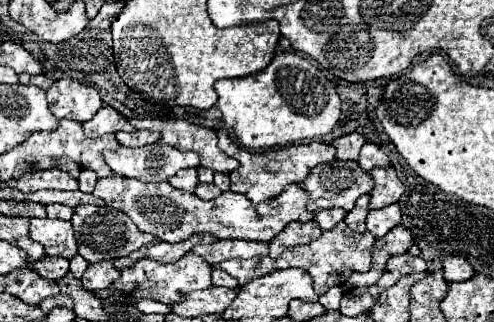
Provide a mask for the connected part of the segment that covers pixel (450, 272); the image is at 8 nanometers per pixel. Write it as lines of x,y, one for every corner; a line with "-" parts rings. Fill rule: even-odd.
447,256
447,258
443,258
443,274
445,274
447,282
463,282
463,280
469,280
475,272
465,258

